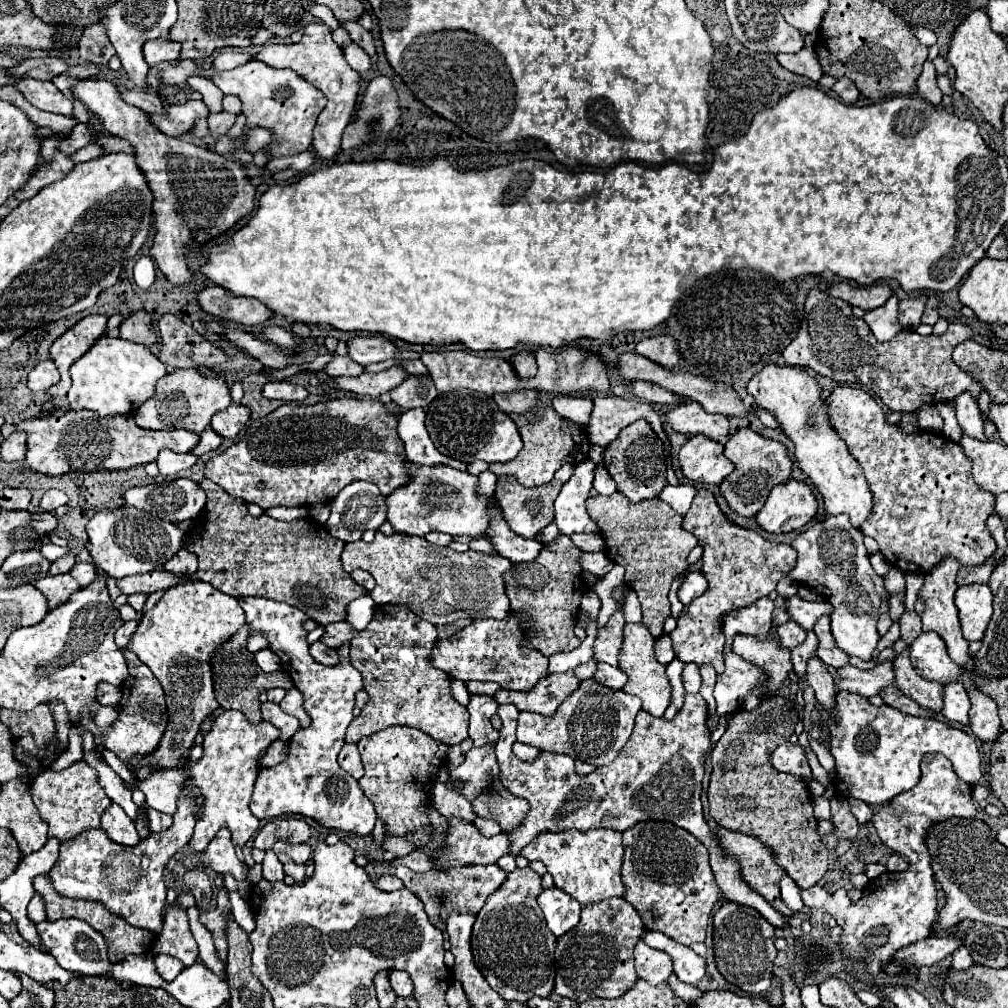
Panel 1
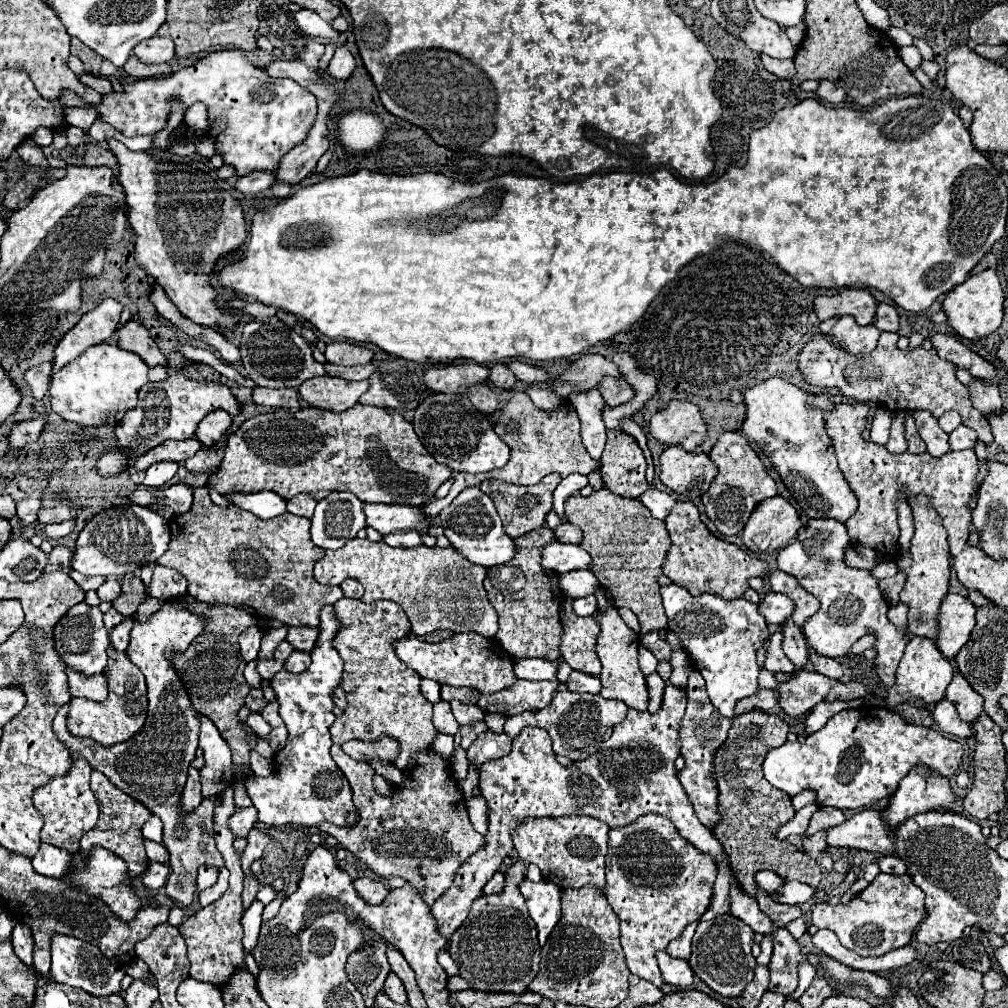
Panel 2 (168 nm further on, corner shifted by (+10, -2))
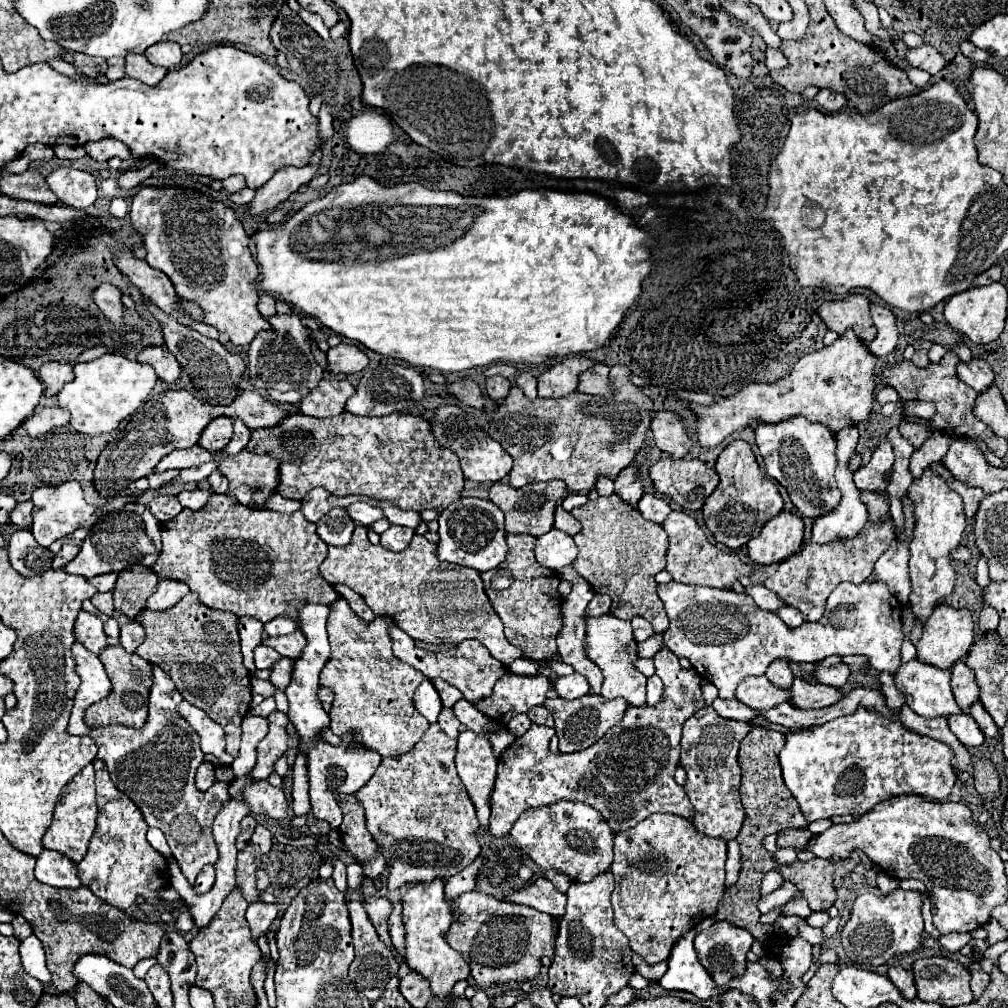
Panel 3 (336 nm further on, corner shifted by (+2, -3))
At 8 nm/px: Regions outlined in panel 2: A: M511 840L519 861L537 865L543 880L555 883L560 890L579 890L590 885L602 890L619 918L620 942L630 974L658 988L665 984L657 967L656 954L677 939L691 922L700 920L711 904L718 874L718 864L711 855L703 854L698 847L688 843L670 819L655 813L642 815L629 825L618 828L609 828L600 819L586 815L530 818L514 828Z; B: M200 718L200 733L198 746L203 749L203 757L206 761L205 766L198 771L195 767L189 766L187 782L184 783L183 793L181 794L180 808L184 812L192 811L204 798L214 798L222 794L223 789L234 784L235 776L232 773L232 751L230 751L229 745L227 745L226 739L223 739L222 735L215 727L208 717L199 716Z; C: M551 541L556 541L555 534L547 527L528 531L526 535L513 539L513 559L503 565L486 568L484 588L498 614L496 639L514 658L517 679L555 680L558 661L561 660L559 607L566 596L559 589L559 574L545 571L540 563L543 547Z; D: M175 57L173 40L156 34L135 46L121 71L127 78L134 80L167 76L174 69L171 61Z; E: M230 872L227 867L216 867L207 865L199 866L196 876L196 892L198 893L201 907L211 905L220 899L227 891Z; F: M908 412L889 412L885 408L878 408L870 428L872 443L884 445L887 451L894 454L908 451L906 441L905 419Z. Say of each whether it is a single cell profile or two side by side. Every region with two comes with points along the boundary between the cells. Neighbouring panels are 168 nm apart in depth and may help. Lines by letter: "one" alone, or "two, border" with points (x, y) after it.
A: two, border (610, 828), (607, 834), (607, 852), (604, 858), (605, 881), (602, 890)
B: two, border (199, 771), (201, 785), (203, 798)
C: two, border (514, 658), (540, 657), (557, 662)
D: two, border (133, 53), (140, 61), (146, 63), (170, 64)
E: two, border (218, 870), (213, 884), (197, 892)
F: two, border (892, 413), (889, 429), (885, 445)

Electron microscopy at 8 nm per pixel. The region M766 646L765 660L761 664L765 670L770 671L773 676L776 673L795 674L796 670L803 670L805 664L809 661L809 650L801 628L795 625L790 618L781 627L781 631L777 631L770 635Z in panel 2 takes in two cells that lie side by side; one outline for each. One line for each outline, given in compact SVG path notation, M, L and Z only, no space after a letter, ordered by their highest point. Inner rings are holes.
M790 618L781 627L783 634L782 649L786 657L795 664L796 670L803 670L809 661L809 650L801 628Z
M777 631L770 635L768 642L765 644L766 655L761 665L765 670L770 671L773 676L776 673L790 673L793 675L796 672L795 664L783 652L782 640L782 632Z

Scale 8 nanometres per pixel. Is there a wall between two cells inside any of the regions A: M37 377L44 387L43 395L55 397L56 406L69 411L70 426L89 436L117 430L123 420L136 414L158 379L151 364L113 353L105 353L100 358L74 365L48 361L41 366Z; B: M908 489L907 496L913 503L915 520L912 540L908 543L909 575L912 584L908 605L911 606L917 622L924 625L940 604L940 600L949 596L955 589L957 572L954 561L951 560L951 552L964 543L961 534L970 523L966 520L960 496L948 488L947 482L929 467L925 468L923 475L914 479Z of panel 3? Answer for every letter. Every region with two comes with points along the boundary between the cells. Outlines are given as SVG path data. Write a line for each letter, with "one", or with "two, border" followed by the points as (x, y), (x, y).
A: two, border (72, 365), (71, 379), (55, 394), (55, 397)
B: one

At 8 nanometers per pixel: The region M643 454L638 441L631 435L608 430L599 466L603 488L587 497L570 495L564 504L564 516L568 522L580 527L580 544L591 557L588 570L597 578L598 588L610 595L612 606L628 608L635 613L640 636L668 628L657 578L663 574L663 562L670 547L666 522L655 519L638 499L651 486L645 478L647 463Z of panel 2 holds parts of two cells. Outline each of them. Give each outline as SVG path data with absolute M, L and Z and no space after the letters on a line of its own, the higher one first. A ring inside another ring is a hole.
M608 430L599 466L604 487L620 497L638 499L651 486L645 478L647 463L643 454L631 435Z
M604 486L587 497L580 494L567 497L564 516L568 522L580 527L581 547L591 557L588 570L597 578L598 588L610 595L612 606L628 608L635 613L640 636L668 628L668 617L657 583L657 578L663 574L663 562L670 547L666 522L655 519L639 499L620 497Z

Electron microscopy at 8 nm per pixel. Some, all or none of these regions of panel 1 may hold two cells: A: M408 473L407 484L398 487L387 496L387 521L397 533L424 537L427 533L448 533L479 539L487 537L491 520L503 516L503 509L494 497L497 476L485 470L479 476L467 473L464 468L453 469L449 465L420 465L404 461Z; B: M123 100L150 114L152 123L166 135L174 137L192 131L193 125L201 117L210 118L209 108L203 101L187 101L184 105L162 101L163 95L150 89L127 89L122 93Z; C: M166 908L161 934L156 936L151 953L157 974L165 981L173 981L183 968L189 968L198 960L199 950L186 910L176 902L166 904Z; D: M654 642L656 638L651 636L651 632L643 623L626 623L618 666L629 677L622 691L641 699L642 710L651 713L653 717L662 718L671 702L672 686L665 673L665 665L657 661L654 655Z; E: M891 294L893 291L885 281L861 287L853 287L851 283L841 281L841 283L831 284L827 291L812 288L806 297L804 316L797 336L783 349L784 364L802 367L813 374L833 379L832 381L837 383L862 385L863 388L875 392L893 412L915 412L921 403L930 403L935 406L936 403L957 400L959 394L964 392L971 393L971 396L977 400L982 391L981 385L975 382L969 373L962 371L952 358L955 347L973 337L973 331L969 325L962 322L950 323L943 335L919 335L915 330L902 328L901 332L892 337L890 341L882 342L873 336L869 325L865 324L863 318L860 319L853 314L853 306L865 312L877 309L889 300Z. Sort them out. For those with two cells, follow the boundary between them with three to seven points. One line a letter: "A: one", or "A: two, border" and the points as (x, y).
A: two, border (478, 476), (476, 490), (481, 494), (493, 496)
B: two, border (163, 101), (162, 104), (166, 111), (165, 115), (156, 112), (149, 113)
C: two, border (153, 954), (163, 952), (171, 955), (178, 959), (184, 967)
D: one
E: two, border (826, 291), (833, 296), (846, 300), (852, 306)

